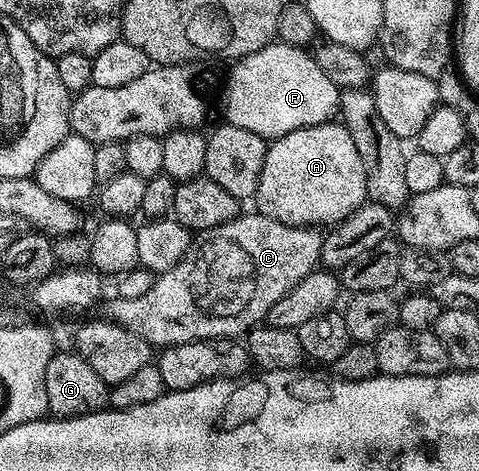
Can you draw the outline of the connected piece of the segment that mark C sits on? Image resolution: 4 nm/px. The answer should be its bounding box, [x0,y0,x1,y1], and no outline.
[103,211,323,349]

